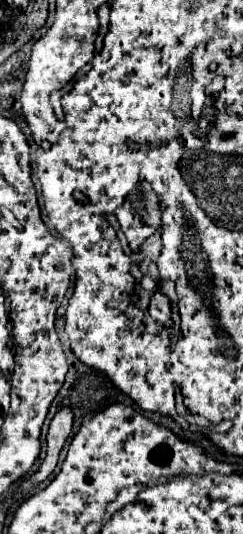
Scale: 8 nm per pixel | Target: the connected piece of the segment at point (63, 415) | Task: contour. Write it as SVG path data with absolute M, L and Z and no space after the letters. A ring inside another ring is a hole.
M68 407L60 409L54 415L54 419L50 423L50 429L48 429L48 435L46 435L46 443L48 443L46 457L44 457L40 469L28 479L28 483L36 485L36 483L44 481L54 471L54 467L58 463L58 455L60 455L60 451L62 451L62 447L64 447L64 443L66 443L66 439L70 435L70 431L72 431L72 417L74 415L72 415L72 411Z

